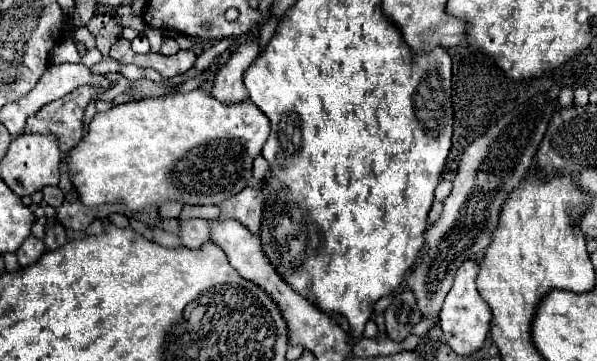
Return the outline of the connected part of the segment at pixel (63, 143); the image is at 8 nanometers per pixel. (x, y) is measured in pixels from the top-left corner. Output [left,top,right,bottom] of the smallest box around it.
[26,86,104,152]

